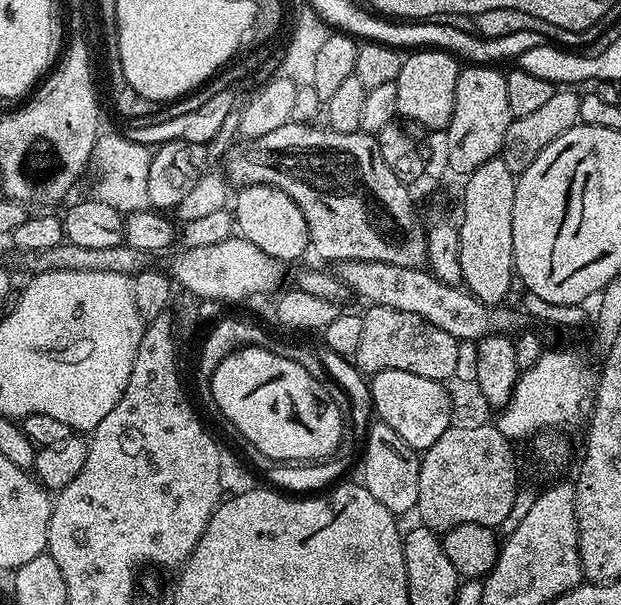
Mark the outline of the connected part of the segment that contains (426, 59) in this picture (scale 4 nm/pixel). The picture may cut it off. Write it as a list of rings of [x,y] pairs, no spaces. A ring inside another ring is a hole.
[[[416,50],[404,56],[402,70],[398,70],[398,113],[424,128],[447,129],[454,114],[454,90],[462,64],[451,52],[443,50]]]

